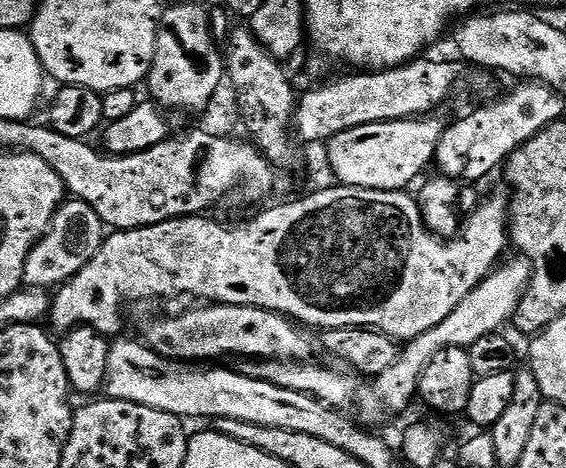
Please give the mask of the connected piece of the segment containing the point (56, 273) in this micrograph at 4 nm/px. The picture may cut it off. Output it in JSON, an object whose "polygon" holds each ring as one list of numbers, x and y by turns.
{"polygon":[[75,200,65,201,57,210,44,239,32,247,24,269,24,286,45,292,63,286,65,282,78,276,78,272,82,272,82,268,86,268,86,264,94,260,94,256,98,256,105,237,104,222,98,212,90,208,90,204]]}

